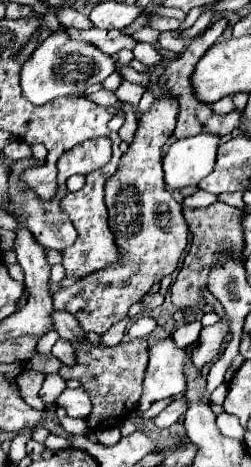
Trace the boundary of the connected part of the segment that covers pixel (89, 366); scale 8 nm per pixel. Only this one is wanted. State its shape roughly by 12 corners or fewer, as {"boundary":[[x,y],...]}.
{"boundary":[[148,341],[74,343],[60,375],[90,393],[94,429],[122,427],[142,395]]}

